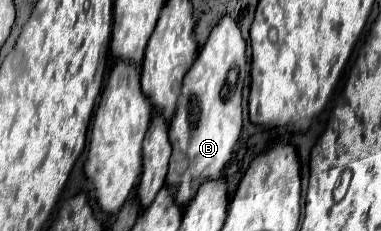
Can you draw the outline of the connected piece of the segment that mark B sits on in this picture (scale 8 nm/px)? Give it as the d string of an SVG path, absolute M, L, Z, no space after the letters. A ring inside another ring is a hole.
M223 16L211 30L197 60L183 80L181 98L169 126L169 140L173 154L169 162L167 182L177 186L175 200L185 206L197 192L199 184L209 178L219 178L233 154L233 146L241 134L241 90L247 74L245 40L233 18ZM229 72L235 72L231 86L227 86Z

